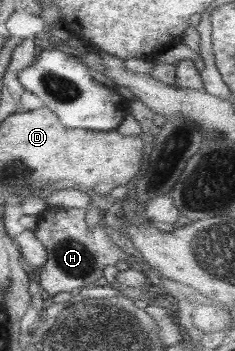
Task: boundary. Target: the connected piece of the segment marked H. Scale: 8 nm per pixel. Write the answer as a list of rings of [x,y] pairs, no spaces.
[[[62,207],[58,210],[57,208],[50,208],[36,215],[36,227],[33,232],[35,238],[44,246],[47,258],[41,265],[35,287],[36,292],[41,293],[47,301],[57,293],[73,293],[80,288],[91,286],[91,283],[102,275],[105,265],[114,266],[117,261],[128,261],[124,252],[119,247],[114,246],[114,242],[105,234],[102,222],[95,225],[92,230],[86,228],[88,226],[84,222],[85,212],[86,210],[82,208]]]

